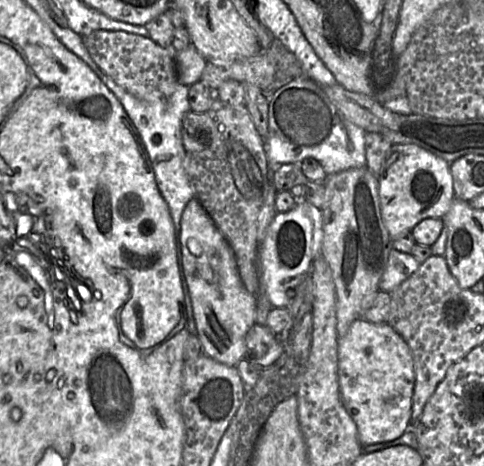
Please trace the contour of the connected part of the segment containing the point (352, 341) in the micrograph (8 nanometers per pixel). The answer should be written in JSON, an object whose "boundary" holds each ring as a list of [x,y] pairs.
{"boundary":[[[358,318],[350,325],[346,335],[338,338],[338,377],[339,388],[343,403],[357,426],[359,441],[363,446],[395,440],[410,428],[413,405],[413,392],[415,386],[415,370],[413,356],[409,346],[401,337],[401,335],[388,323],[375,324],[363,318]]]}

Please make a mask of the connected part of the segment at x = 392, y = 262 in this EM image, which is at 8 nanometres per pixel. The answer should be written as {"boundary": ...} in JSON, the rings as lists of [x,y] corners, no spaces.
{"boundary":[[[392,248],[380,279],[379,289],[389,293],[391,297],[391,293],[415,273],[420,265],[411,254]]]}

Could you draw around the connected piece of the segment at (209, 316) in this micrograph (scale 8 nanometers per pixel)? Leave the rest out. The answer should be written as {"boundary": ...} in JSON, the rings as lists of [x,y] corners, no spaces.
{"boundary":[[[197,197],[187,203],[182,213],[180,243],[184,275],[193,307],[195,332],[203,354],[222,364],[236,366],[245,357],[246,334],[256,323],[256,296],[250,294],[242,283],[231,247]]]}

